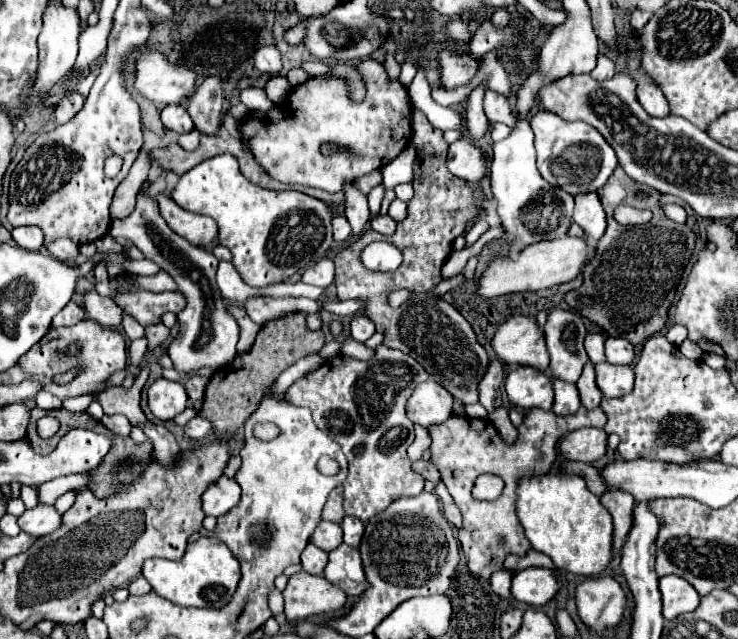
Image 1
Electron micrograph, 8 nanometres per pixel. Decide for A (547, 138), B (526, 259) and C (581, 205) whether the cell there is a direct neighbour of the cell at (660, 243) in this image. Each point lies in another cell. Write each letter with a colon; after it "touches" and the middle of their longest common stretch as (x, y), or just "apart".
A: touches (608, 178)
B: touches (583, 270)
C: touches (605, 216)

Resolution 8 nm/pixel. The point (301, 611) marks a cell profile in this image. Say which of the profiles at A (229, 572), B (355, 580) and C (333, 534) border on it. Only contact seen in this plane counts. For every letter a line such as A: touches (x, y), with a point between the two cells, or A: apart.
A: apart
B: touches (335, 585)
C: apart

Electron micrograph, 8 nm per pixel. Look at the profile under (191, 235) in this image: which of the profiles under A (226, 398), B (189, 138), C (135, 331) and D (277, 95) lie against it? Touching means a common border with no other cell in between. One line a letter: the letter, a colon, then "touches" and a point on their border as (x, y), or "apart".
A: apart
B: apart
C: apart
D: apart

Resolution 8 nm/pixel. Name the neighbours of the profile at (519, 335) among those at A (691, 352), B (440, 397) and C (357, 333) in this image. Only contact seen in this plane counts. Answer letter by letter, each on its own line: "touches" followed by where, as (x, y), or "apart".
A: apart
B: apart
C: apart

